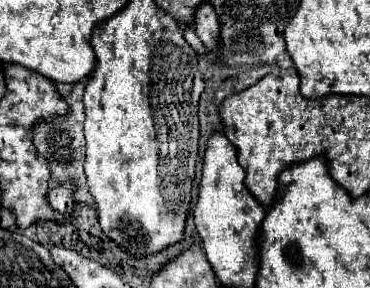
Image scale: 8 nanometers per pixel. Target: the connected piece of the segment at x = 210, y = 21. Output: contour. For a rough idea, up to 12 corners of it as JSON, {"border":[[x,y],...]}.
{"border":[[208,1],[198,5],[196,35],[206,49],[216,49],[218,17]]}

